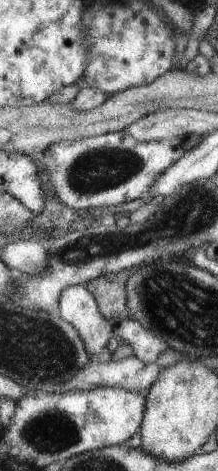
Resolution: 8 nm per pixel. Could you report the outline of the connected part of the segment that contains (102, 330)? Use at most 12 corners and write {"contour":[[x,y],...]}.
{"contour":[[84,284],[63,288],[57,310],[91,362],[111,361],[113,325]]}

